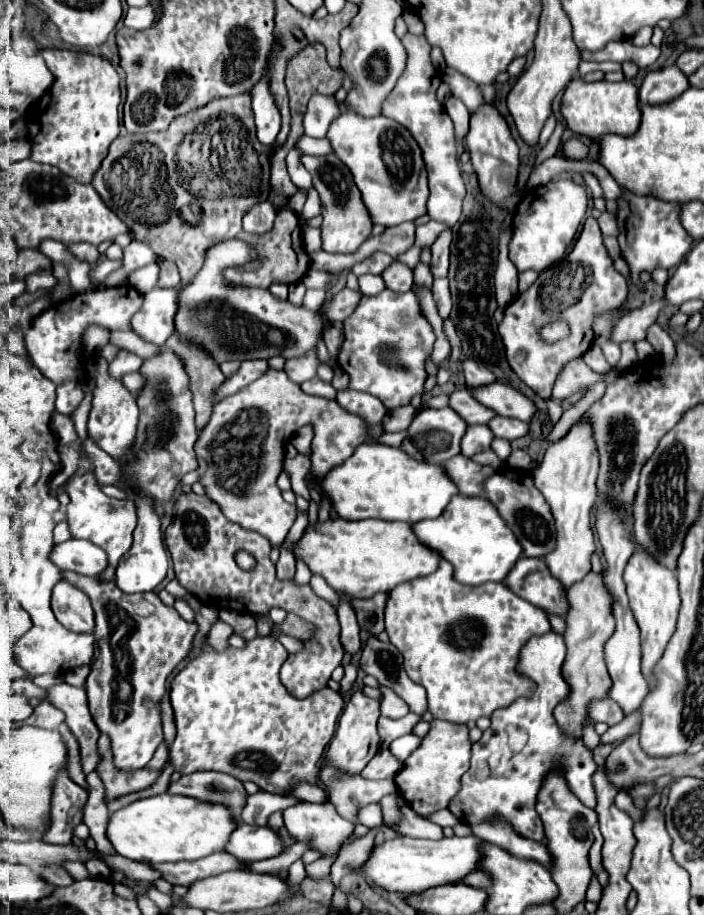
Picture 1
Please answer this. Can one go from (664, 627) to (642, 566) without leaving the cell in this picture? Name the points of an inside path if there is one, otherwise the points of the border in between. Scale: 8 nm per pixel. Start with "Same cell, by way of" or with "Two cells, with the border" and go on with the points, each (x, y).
Same cell, by way of (659, 596)

